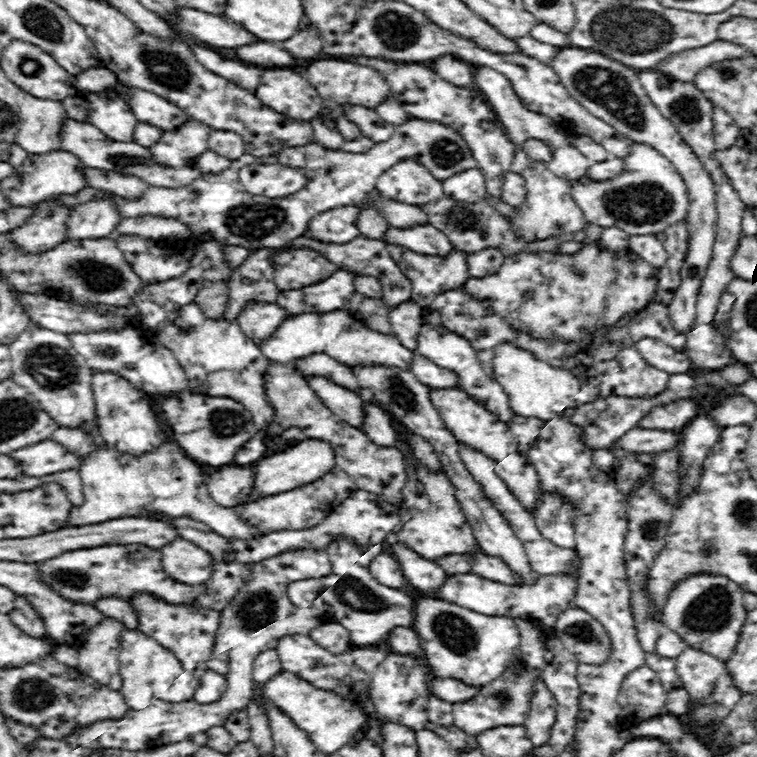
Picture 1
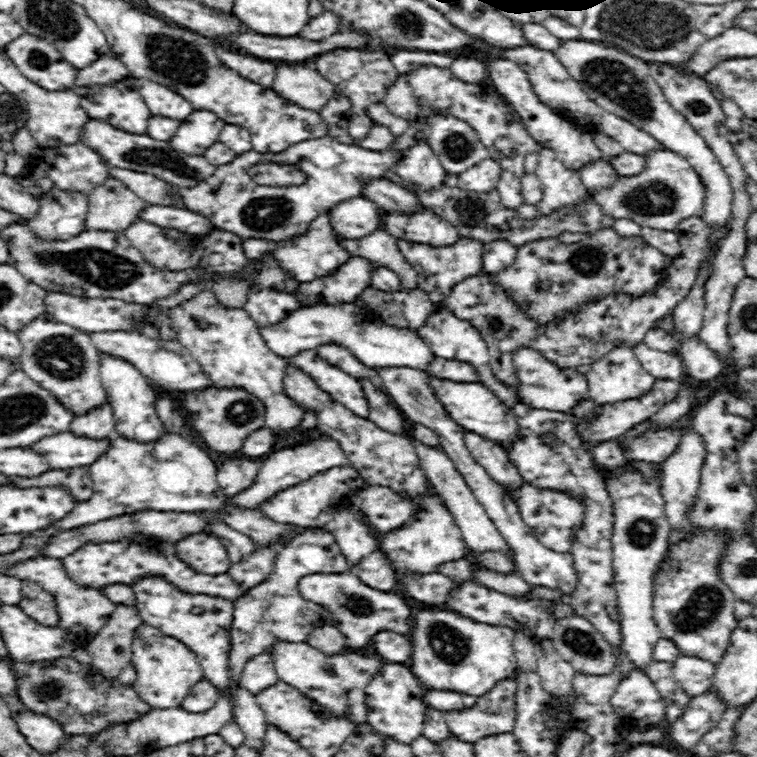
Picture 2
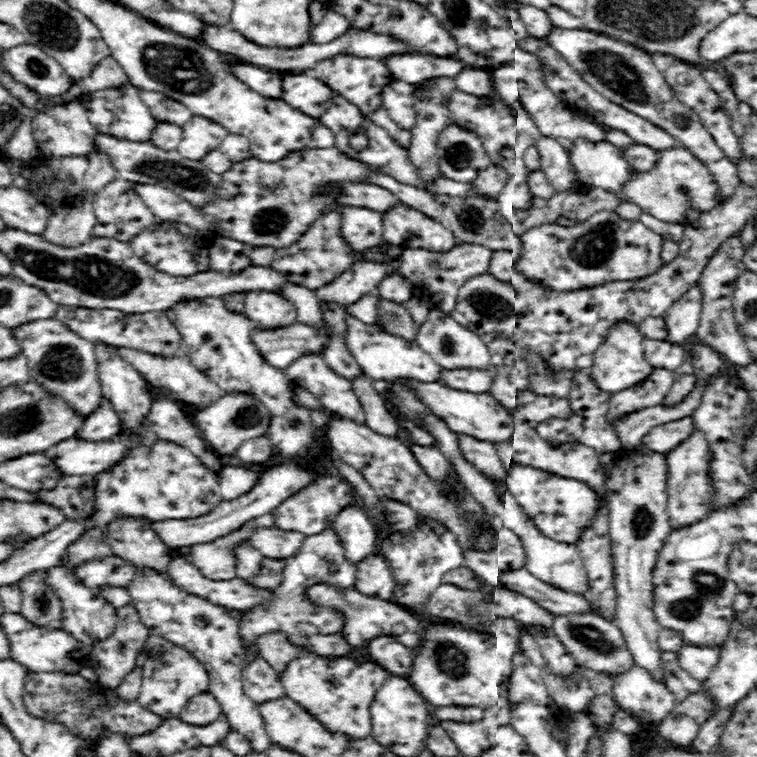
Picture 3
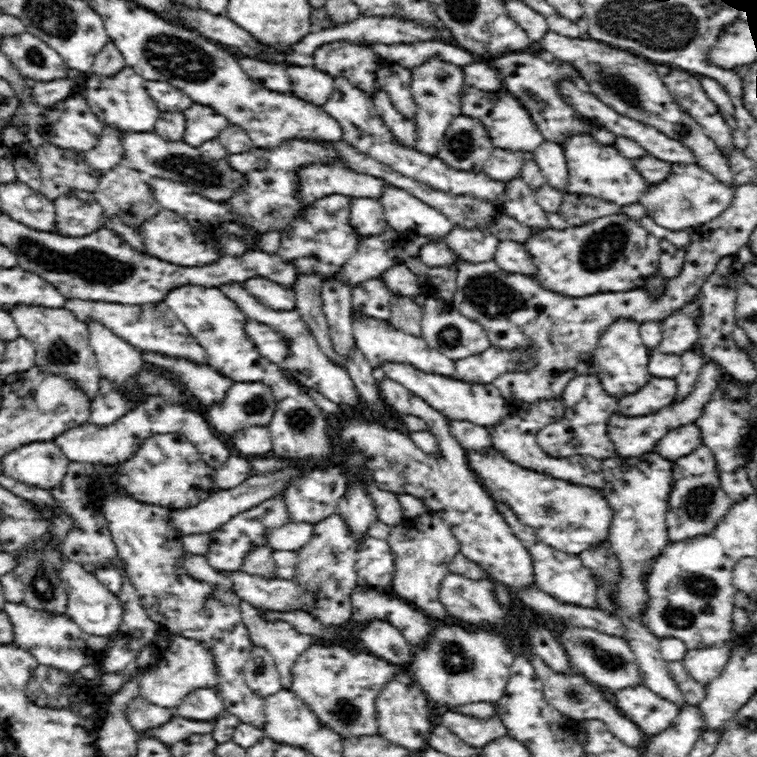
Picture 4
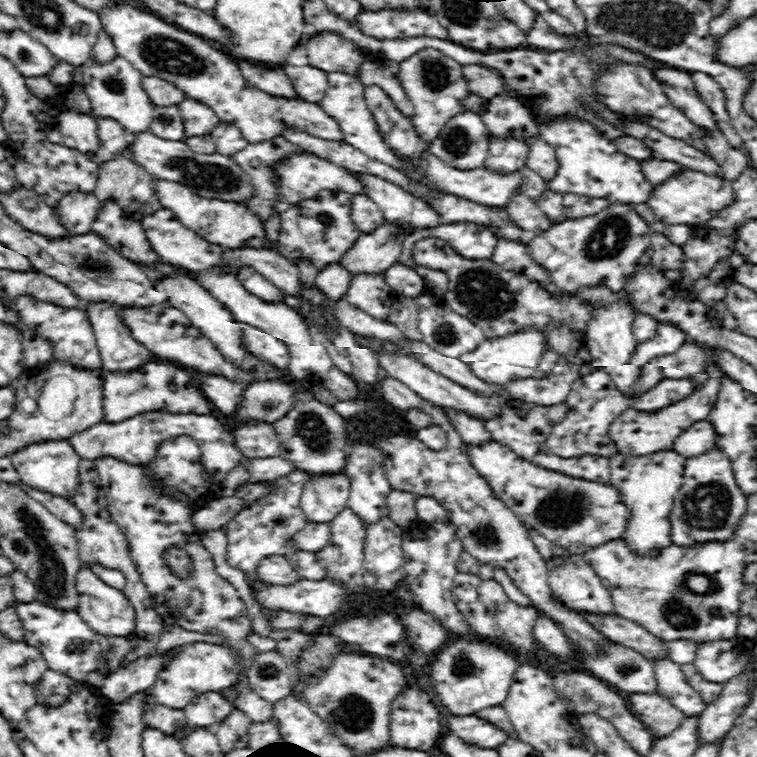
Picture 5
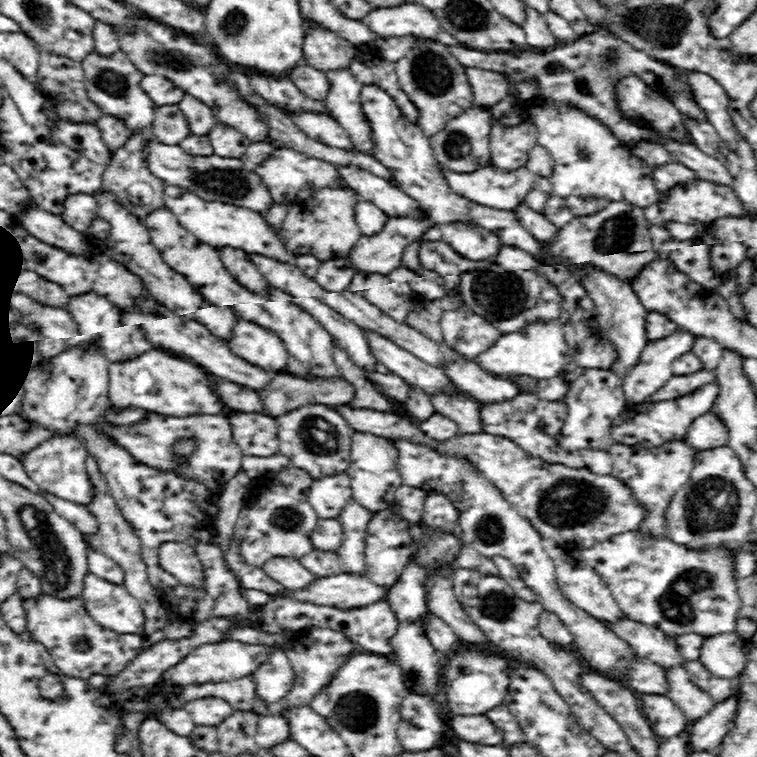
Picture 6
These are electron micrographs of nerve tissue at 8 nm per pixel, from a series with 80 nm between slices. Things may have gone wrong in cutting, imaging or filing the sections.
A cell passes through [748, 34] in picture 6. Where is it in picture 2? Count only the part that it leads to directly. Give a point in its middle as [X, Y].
[736, 43]

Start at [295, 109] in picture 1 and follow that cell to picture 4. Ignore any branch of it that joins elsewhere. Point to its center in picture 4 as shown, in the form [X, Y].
[313, 85]

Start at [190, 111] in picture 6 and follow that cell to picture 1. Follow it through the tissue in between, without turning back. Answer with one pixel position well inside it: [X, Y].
[183, 148]

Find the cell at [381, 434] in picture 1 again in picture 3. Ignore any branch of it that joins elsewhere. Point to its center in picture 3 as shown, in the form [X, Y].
[380, 418]

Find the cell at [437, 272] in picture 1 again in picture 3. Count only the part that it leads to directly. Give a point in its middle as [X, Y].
[437, 277]

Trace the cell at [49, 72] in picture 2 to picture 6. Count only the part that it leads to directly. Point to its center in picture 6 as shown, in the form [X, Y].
[21, 52]

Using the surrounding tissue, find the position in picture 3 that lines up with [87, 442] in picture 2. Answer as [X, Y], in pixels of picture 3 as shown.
[87, 451]

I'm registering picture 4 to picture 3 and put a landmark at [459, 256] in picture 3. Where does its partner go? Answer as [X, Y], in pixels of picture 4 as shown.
[459, 247]

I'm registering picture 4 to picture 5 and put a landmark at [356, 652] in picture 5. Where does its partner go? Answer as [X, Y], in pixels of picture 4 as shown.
[349, 651]

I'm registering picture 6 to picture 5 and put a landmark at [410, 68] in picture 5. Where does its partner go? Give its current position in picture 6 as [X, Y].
[408, 70]

